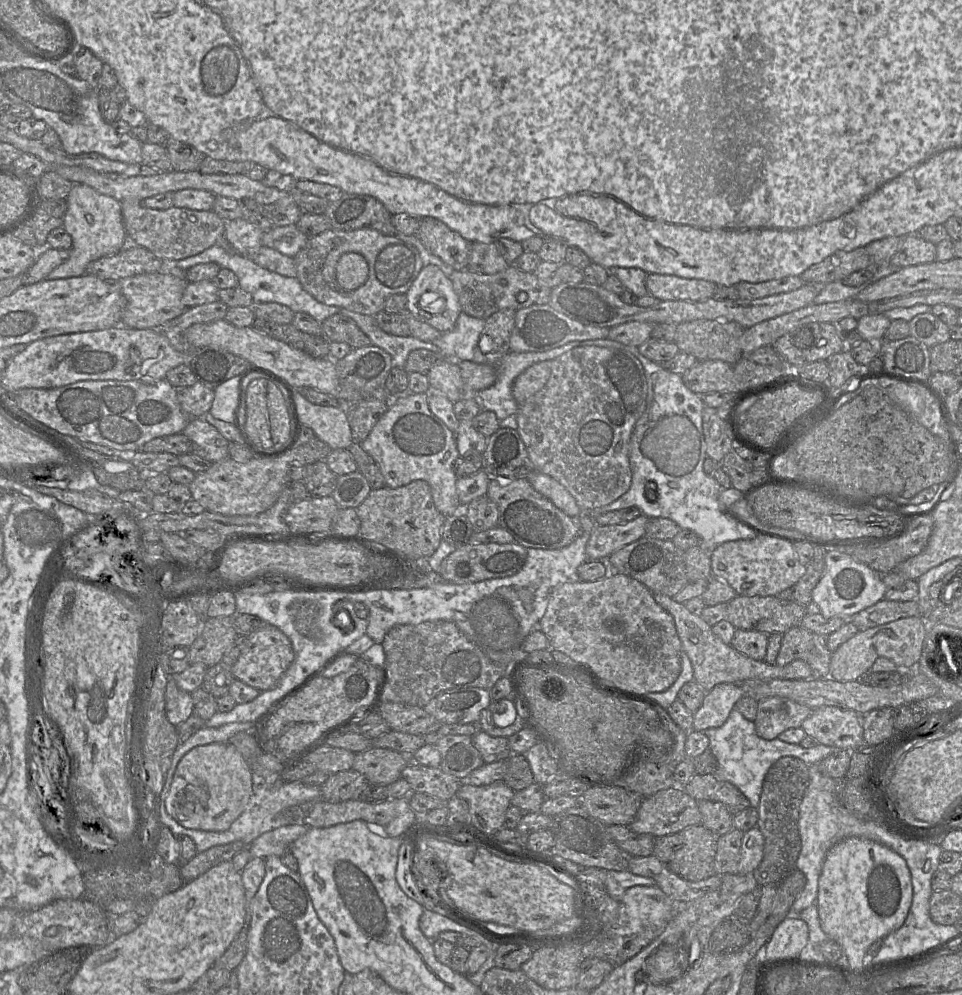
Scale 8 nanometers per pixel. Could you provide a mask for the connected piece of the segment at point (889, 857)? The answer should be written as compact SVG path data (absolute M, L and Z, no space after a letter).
M849 837L832 846L825 857L818 882L816 906L823 931L841 946L848 960L848 968L861 969L870 946L904 924L912 896L911 873L901 855L878 842Z

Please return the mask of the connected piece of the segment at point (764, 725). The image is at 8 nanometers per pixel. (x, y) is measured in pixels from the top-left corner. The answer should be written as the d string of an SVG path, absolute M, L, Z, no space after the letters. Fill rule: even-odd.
M768 697L758 701L754 725L765 740L774 740L785 730L800 728L812 709L783 697Z

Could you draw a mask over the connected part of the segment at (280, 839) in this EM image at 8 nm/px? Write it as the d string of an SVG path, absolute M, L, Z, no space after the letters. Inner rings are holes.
M290 824L263 833L248 846L251 858L282 857L290 850L290 845L308 828L310 827L304 824Z

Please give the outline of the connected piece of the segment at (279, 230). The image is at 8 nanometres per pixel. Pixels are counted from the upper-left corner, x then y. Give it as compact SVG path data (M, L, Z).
M295 224L274 226L263 234L262 246L275 249L286 256L294 258L303 249L309 238Z

